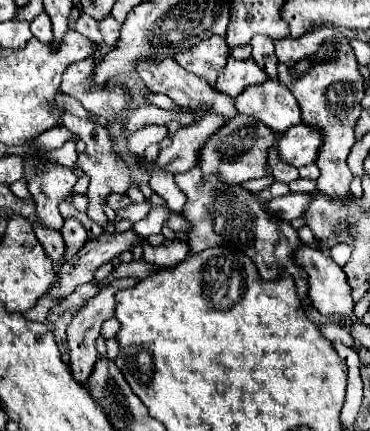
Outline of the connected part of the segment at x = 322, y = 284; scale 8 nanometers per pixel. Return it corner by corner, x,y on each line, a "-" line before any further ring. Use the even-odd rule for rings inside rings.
305,246
299,250
297,254
297,262
303,266
303,270
309,274
309,298
313,302
313,306
319,310
319,314
327,316
333,320
333,324
345,328
347,322
351,322
353,316
353,298
351,298
351,288
347,284
347,276
345,272
341,270
339,264
335,264
327,254
323,254
321,250
317,248
311,248
311,246
-
335,318
347,318
347,320
335,320

